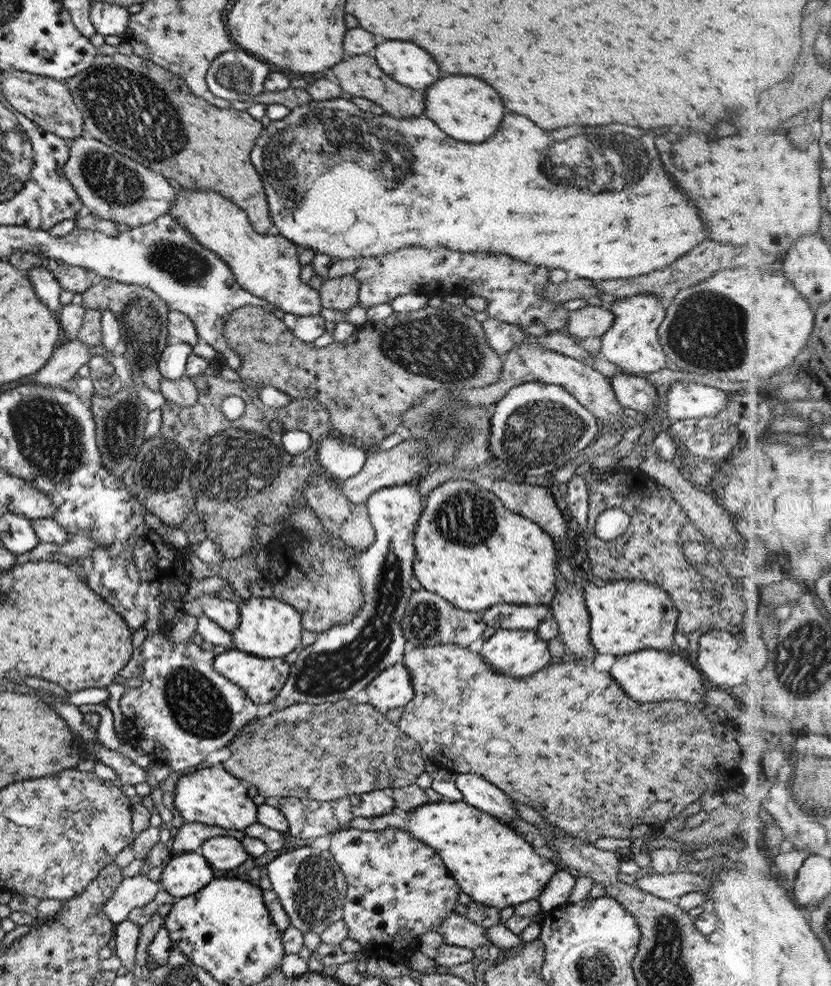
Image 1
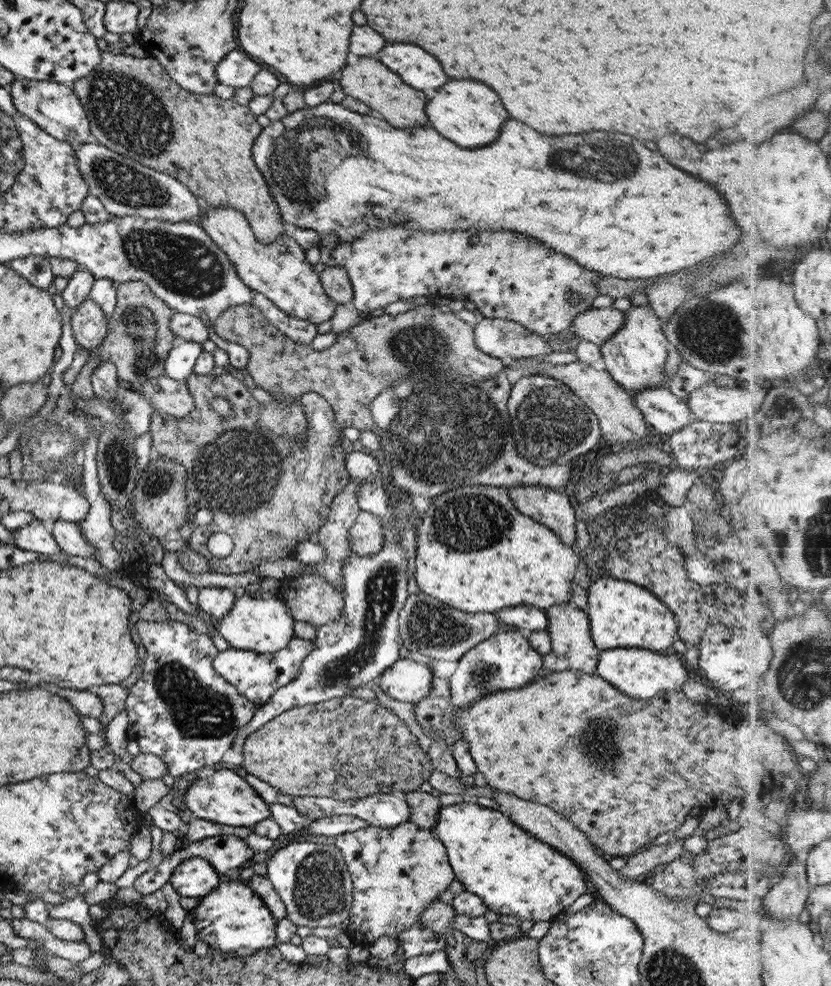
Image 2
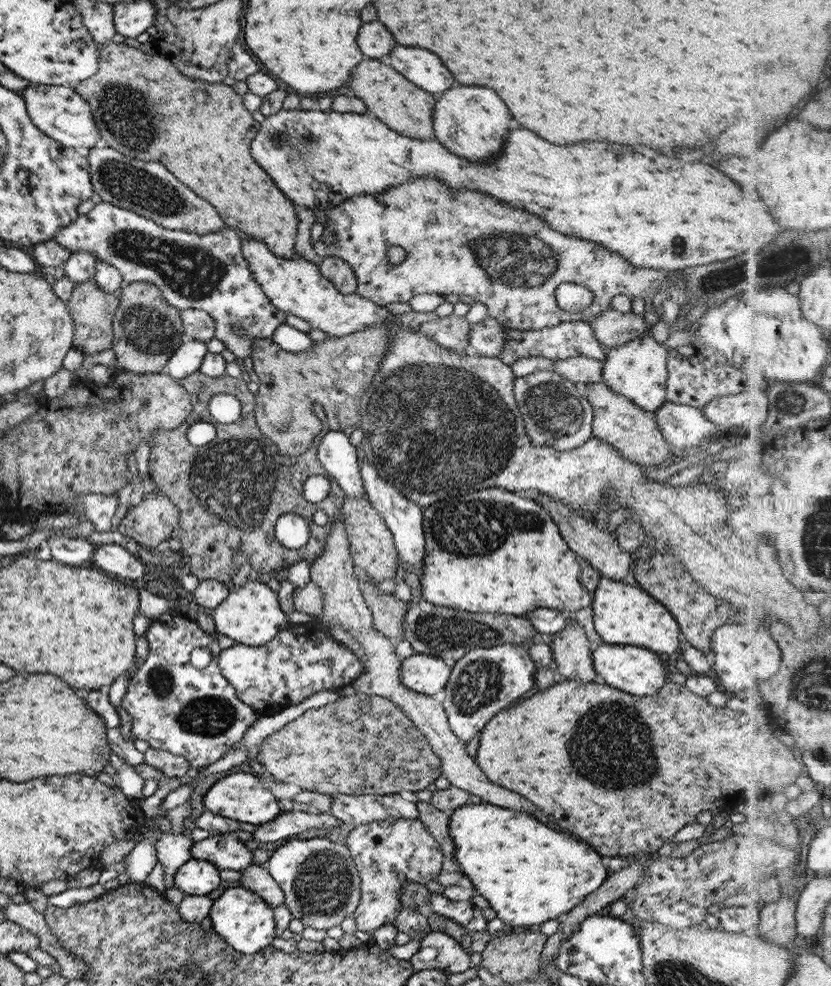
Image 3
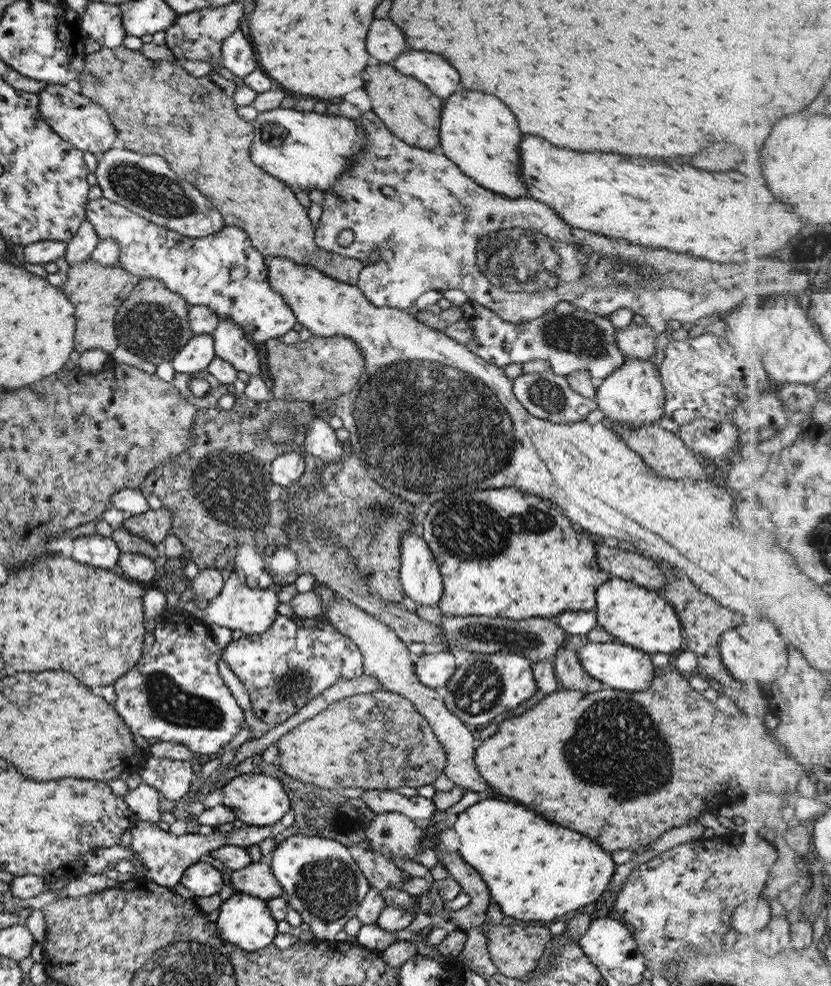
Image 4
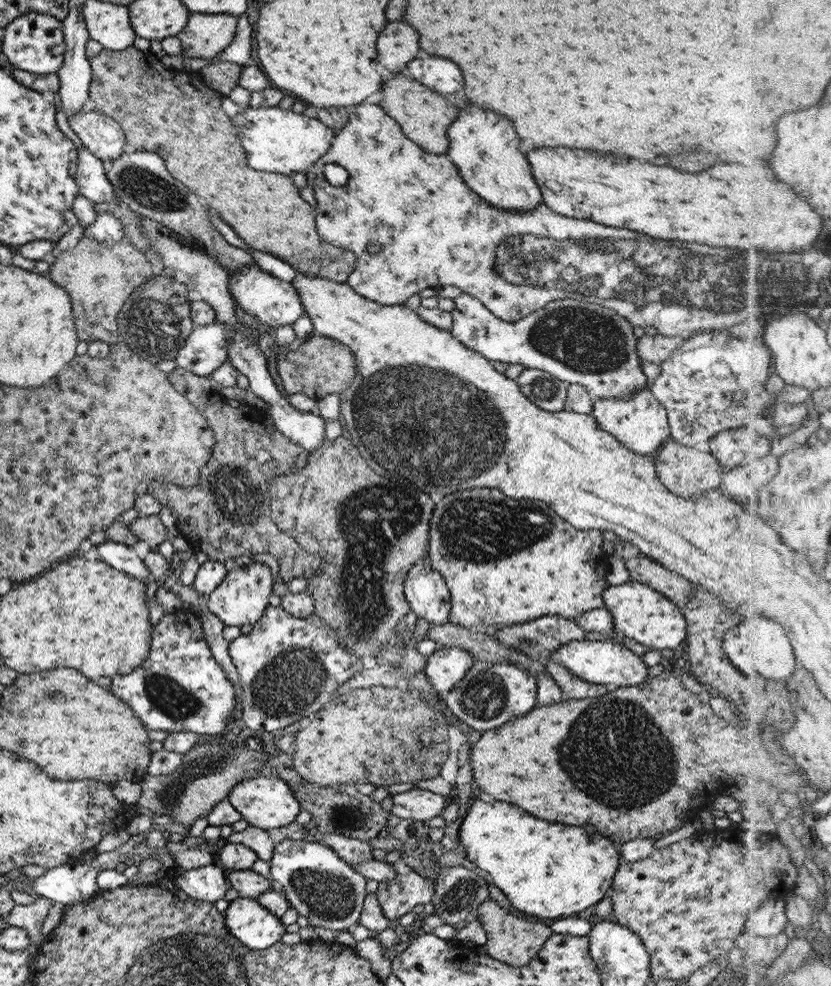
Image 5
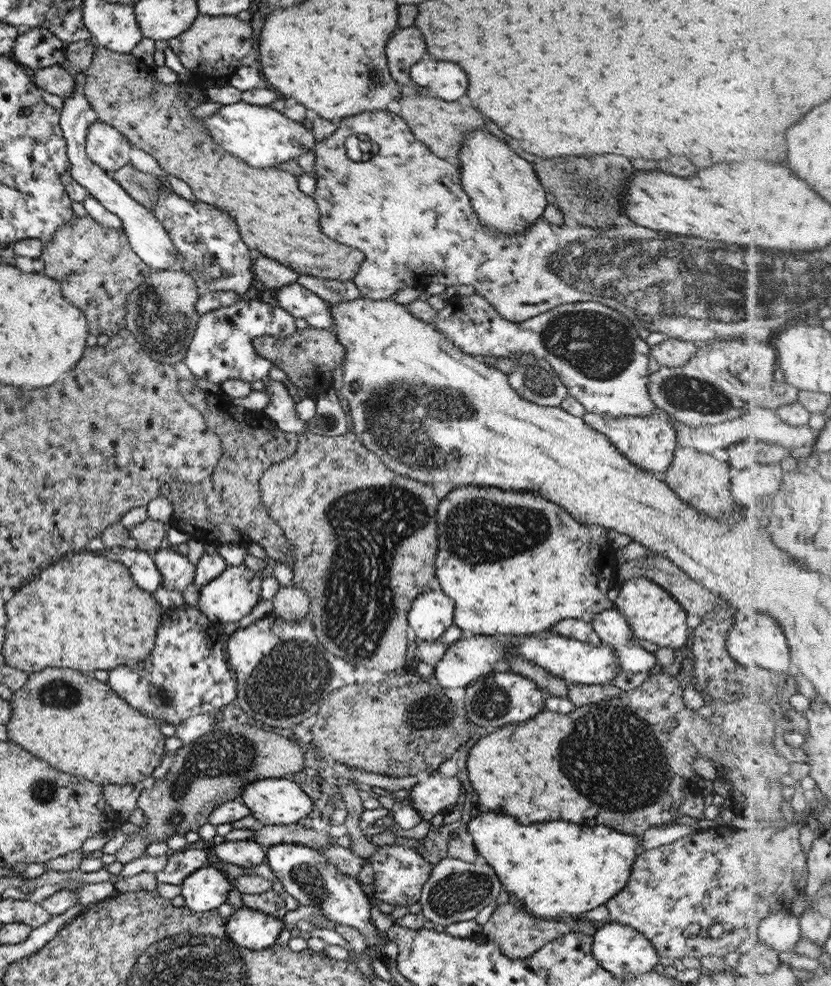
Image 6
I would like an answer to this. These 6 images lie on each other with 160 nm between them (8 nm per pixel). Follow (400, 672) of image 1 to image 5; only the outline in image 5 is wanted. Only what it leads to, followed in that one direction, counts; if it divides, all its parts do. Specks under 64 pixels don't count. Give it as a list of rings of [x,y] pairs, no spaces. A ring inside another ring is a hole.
[[[437,647],[426,657],[423,674],[440,696],[468,671],[475,658],[457,647]]]

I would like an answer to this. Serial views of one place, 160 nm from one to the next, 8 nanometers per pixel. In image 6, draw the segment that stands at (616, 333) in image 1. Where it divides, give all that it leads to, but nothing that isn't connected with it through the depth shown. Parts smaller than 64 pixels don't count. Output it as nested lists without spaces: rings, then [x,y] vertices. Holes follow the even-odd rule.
[[[655,409],[647,416],[620,416],[602,418],[601,415],[583,413],[583,420],[587,426],[600,432],[611,442],[611,445],[623,458],[631,462],[635,468],[641,468],[643,472],[651,472],[662,477],[667,466],[671,463],[672,455],[678,446],[676,442],[676,430],[668,419],[668,415],[661,409]]]

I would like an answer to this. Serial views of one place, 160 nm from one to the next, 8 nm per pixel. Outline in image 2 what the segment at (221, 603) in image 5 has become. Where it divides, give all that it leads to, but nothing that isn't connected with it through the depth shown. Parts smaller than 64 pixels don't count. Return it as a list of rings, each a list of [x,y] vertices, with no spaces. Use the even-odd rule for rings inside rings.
[[[258,591],[253,597],[243,593],[241,597],[235,599],[228,613],[224,614],[223,618],[213,621],[212,629],[213,632],[221,634],[230,648],[267,654],[287,646],[294,637],[294,622],[279,595],[274,596]]]

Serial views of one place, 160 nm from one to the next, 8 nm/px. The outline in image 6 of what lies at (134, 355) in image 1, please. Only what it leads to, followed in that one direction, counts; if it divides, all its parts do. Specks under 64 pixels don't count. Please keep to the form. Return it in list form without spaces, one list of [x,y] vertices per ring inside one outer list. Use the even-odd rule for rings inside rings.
[[[152,270],[127,295],[124,329],[135,337],[151,360],[173,365],[182,360],[195,332],[199,316],[194,304],[201,292],[199,281],[183,270]]]

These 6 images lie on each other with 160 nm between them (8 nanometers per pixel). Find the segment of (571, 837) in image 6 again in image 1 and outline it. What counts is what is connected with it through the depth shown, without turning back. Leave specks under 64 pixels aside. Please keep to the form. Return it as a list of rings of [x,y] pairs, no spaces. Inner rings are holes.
[[[441,800],[434,803],[427,802],[407,811],[403,818],[400,818],[397,814],[389,813],[380,817],[371,817],[370,819],[352,818],[342,826],[342,828],[364,831],[383,830],[387,827],[406,830],[409,836],[430,846],[452,874],[452,879],[458,884],[461,893],[466,894],[470,901],[498,908],[499,910],[505,908],[505,906],[514,906],[526,900],[537,900],[544,884],[559,869],[559,866],[554,865],[548,858],[539,857],[531,848],[531,843],[522,835],[505,828],[501,821],[495,817],[486,812],[481,812],[478,808],[469,806],[463,801]]]

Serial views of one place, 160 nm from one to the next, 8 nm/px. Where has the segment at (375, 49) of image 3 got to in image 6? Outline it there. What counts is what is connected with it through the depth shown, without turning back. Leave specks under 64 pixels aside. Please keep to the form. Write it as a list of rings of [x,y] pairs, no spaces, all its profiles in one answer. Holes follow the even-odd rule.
[[[397,27],[385,43],[385,56],[391,76],[399,82],[400,87],[410,86],[418,94],[424,94],[425,89],[409,80],[409,66],[413,66],[423,54],[423,36],[415,28]]]

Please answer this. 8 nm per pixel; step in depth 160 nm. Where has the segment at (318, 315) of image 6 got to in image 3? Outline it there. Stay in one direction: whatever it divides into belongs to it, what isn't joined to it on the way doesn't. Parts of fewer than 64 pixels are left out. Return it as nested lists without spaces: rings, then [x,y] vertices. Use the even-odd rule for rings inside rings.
[[[101,201],[70,225],[60,228],[51,241],[70,253],[86,250],[96,261],[110,264],[120,274],[123,284],[154,284],[168,304],[178,311],[193,308],[206,312],[214,322],[214,338],[220,340],[236,358],[250,356],[253,339],[270,338],[275,328],[285,323],[286,313],[275,308],[252,279],[247,261],[240,251],[242,238],[233,228],[222,226],[215,232],[199,236],[198,233],[163,228],[144,216]]]

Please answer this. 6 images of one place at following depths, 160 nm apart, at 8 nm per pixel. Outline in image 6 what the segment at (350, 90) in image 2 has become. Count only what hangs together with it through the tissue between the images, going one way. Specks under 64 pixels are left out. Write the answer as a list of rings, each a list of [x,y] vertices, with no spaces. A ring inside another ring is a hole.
[[[417,92],[411,96],[400,96],[396,101],[399,104],[399,116],[407,123],[413,136],[441,159],[456,157],[462,136],[475,128],[483,128],[481,114],[475,108],[461,106],[457,102],[439,100],[425,93],[418,95]]]

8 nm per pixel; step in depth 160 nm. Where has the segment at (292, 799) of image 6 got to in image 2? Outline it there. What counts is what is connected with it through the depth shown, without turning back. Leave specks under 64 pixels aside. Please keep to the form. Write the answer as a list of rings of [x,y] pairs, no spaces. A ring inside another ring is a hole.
[[[219,768],[210,775],[192,780],[183,795],[184,805],[194,818],[202,818],[209,822],[225,826],[252,827],[270,816],[268,804],[265,803],[243,777],[234,770]]]

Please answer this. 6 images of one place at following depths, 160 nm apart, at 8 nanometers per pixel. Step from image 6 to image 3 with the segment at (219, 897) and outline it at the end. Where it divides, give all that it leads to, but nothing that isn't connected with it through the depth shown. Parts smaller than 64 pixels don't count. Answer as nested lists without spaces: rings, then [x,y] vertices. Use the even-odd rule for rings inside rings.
[[[189,859],[173,873],[173,885],[183,895],[203,896],[219,886],[218,868],[206,860]]]

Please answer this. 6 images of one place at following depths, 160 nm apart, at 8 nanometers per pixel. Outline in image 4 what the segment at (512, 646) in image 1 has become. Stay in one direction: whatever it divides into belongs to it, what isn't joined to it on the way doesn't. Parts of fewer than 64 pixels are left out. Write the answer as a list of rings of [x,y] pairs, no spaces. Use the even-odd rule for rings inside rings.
[[[505,651],[470,653],[454,668],[452,677],[441,691],[445,708],[473,731],[486,726],[491,718],[515,710],[536,691],[530,663],[520,654]]]

